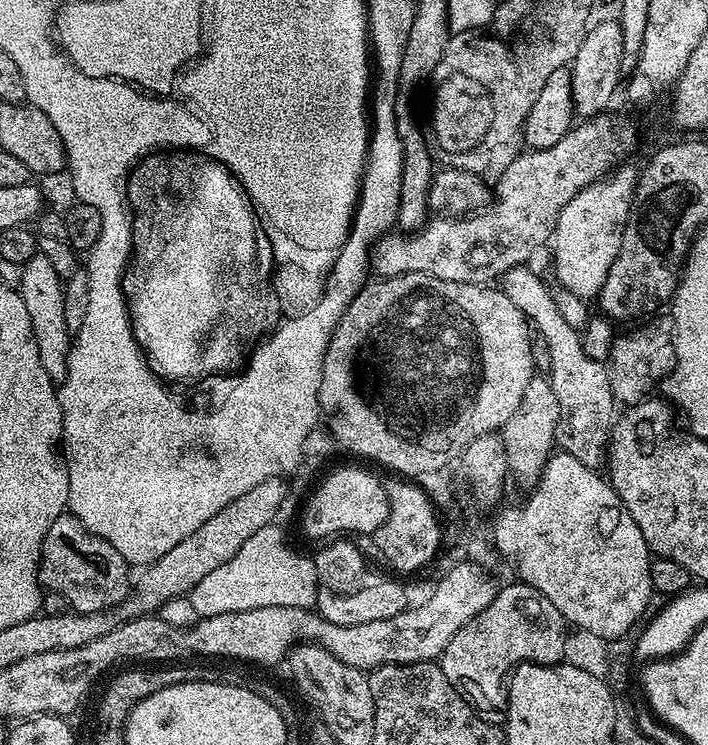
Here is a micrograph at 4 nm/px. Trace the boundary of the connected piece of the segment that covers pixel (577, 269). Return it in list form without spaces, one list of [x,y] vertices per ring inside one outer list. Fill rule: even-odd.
[[[617,167],[603,180],[595,180],[586,190],[574,194],[556,223],[556,276],[558,284],[583,298],[599,297],[606,276],[618,256],[622,234],[636,198],[637,169]]]

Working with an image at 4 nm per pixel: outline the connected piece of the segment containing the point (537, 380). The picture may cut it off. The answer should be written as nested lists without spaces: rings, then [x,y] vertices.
[[[533,375],[526,386],[526,394],[522,394],[522,402],[518,402],[518,410],[510,414],[502,429],[511,479],[516,479],[520,484],[528,484],[527,486],[535,486],[540,481],[546,462],[557,447],[556,427],[559,417],[558,398],[554,398],[554,386],[547,375]]]

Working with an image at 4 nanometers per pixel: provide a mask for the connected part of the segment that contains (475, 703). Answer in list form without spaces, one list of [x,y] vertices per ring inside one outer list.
[[[515,583],[505,588],[503,585],[497,591],[494,602],[490,602],[482,614],[470,618],[470,622],[466,622],[466,626],[462,626],[462,630],[450,638],[450,646],[446,646],[438,661],[442,674],[446,674],[448,681],[463,692],[468,703],[475,708],[478,718],[491,724],[505,723],[508,715],[508,679],[512,669],[520,664],[558,664],[566,655],[564,615],[554,606],[554,602],[550,602],[550,598],[546,598],[546,594],[534,590],[534,586]]]

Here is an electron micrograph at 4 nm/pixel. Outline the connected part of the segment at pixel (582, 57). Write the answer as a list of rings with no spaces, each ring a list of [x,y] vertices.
[[[615,19],[593,23],[582,39],[578,54],[570,63],[572,74],[572,106],[580,118],[598,116],[609,111],[608,103],[622,88],[622,30]]]

